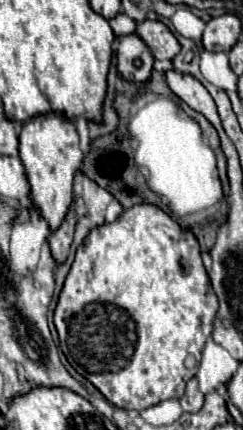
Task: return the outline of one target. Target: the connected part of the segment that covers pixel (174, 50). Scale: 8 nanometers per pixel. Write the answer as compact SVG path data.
M146 19L136 25L136 33L144 39L156 59L174 59L180 53L180 43L172 31L158 19Z

